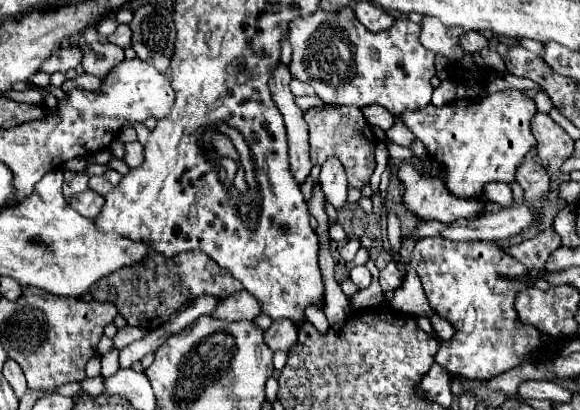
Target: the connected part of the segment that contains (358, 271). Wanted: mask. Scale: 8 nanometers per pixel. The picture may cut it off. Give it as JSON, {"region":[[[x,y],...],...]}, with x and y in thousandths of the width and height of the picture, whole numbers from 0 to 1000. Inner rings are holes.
{"region":[[[624,646],[624,651],[607,651],[607,656],[603,656],[603,680],[610,685],[610,695],[614,695],[617,705],[628,705],[628,700],[638,695],[641,671],[638,671],[638,661]]]}

